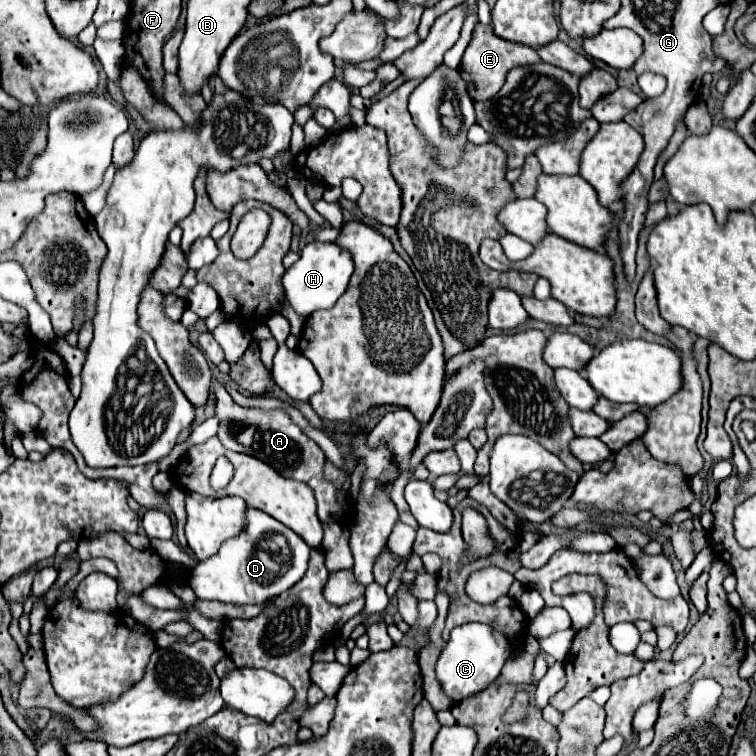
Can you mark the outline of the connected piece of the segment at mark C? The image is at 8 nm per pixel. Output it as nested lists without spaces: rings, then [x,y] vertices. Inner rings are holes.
[[[463,624],[451,630],[451,638],[441,652],[435,672],[437,678],[445,690],[445,694],[451,700],[463,700],[469,698],[481,690],[485,690],[499,674],[503,664],[515,656],[515,646],[507,640],[507,636],[499,630],[495,630],[489,624]]]

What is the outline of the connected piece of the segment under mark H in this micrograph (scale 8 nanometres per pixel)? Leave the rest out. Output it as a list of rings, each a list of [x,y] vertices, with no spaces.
[[[311,242],[301,250],[301,258],[291,268],[285,270],[281,284],[289,306],[301,318],[307,318],[317,310],[331,308],[331,304],[335,304],[339,296],[347,290],[351,274],[353,274],[353,260],[343,248],[337,248],[335,244]]]

